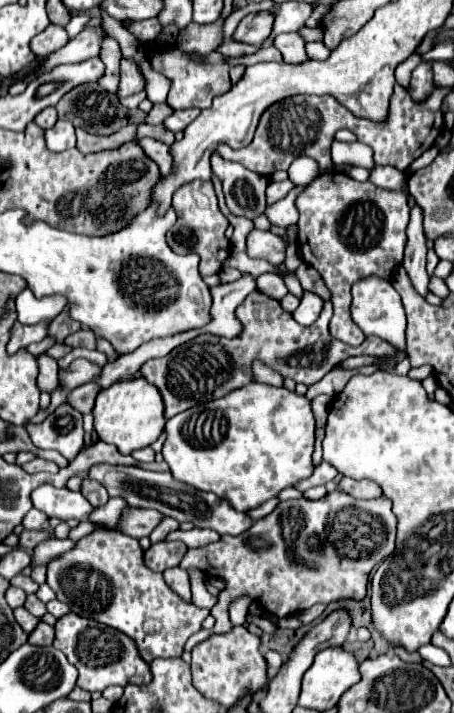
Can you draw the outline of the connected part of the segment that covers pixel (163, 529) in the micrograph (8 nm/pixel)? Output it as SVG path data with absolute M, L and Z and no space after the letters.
M164 517L164 519L156 525L156 529L150 533L150 539L152 539L152 541L162 541L170 531L174 531L174 529L178 529L178 527L180 527L180 523L178 523L176 519Z

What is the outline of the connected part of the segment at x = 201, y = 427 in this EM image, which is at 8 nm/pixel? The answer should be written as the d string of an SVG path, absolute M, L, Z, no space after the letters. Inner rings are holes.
M248 383L206 407L192 407L166 421L166 441L162 447L164 461L170 465L174 479L200 491L210 491L226 499L236 511L248 511L278 495L278 491L312 475L314 451L314 415L312 401L284 387L266 383Z

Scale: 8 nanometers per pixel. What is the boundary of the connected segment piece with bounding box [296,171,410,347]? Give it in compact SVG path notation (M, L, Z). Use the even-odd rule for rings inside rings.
M330 171L316 177L300 191L296 209L300 211L298 247L302 259L322 275L334 305L330 335L356 347L366 336L350 319L350 287L370 275L390 279L392 271L400 267L410 211L408 197L404 193L380 189L370 181L354 181L342 171Z

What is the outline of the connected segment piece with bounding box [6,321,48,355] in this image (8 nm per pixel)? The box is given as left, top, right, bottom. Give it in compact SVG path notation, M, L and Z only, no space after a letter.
M14 321L10 339L6 343L6 353L14 355L16 351L28 347L30 343L38 343L46 337L46 327L48 323L38 323L38 325L22 325L20 321Z

